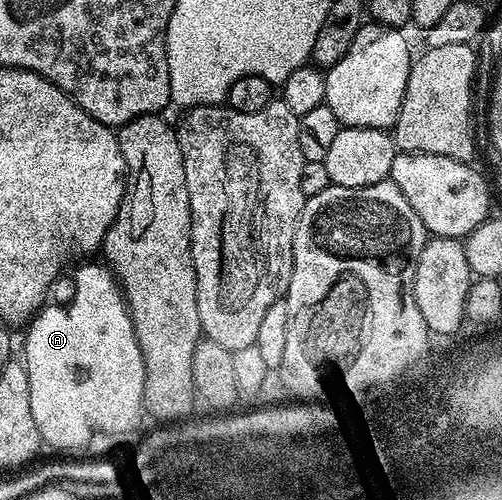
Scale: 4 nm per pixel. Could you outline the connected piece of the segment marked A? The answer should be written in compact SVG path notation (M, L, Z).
M102 262L84 265L74 276L74 297L71 298L70 304L47 303L29 321L26 330L26 358L24 357L24 365L27 370L28 385L31 391L32 415L36 420L36 427L42 439L42 444L46 448L55 448L58 451L55 453L65 454L67 457L86 456L85 458L102 458L110 454L113 448L122 448L125 444L133 445L139 435L138 427L142 424L142 416L144 417L144 405L142 403L144 398L144 358L140 354L140 346L136 342L136 330L132 326L130 311L126 308L126 299L122 297L122 290L118 287L118 282L114 279L114 274L109 267Z

